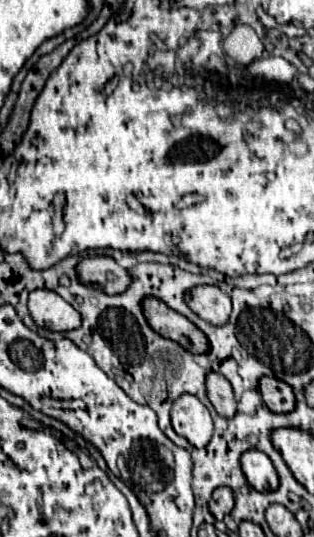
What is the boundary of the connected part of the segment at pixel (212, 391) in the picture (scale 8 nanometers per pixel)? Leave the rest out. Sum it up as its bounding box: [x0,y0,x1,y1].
[207,373,237,419]

